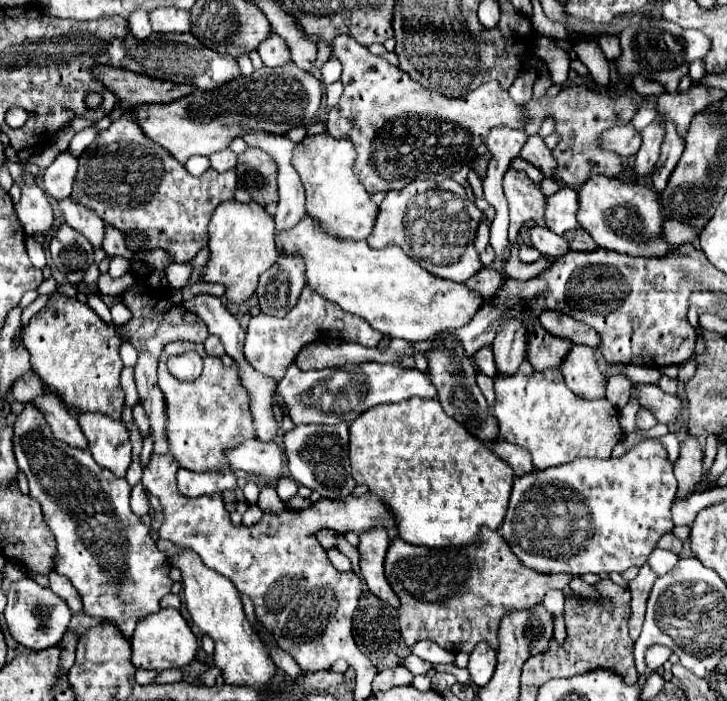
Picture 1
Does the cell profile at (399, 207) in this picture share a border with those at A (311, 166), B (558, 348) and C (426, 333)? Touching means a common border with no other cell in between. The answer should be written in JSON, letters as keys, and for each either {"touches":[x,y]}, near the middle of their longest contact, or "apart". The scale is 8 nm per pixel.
{"A":{"touches":[374,223]},"B":"apart","C":{"touches":[414,260]}}

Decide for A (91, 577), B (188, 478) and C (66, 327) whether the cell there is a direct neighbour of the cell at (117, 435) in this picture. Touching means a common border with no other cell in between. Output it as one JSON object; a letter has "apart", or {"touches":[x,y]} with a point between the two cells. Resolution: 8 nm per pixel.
{"A":{"touches":[103,466]},"B":"apart","C":{"touches":[95,411]}}

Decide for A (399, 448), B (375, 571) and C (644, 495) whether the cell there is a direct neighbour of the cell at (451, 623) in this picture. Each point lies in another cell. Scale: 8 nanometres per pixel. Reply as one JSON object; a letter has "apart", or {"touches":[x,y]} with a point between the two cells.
{"A":{"touches":[439,547]},"B":{"touches":[387,580]},"C":{"touches":[526,564]}}

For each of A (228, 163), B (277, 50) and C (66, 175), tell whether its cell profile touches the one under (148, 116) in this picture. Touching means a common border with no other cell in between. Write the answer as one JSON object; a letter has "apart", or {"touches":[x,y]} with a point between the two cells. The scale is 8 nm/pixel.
{"A":{"touches":[218,151]},"B":{"touches":[277,66]},"C":"apart"}

